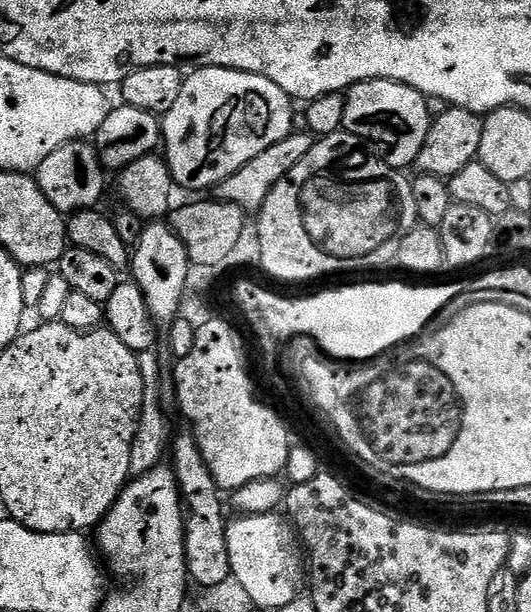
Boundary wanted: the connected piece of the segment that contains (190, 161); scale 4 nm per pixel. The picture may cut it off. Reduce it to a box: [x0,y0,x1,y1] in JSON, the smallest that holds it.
[161,66,295,191]

